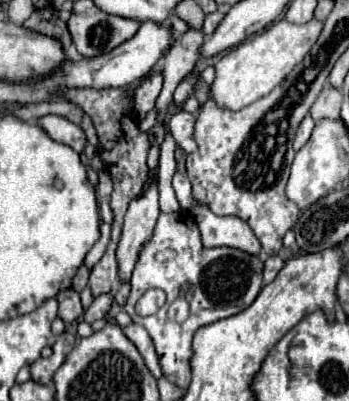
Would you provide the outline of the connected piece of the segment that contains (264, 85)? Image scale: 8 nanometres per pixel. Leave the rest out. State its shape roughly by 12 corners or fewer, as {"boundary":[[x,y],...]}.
{"boundary":[[274,22],[214,68],[210,96],[240,110],[272,92],[324,22]]}

